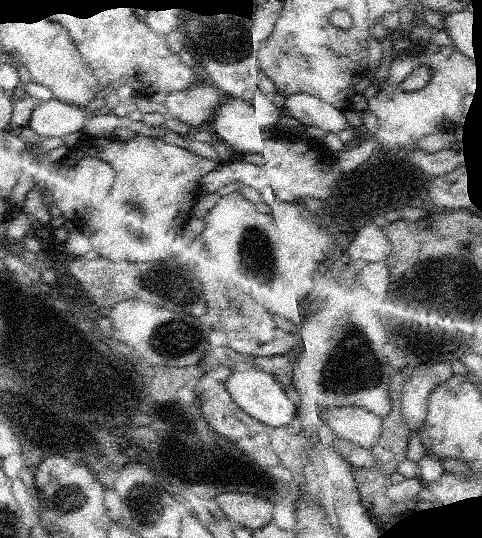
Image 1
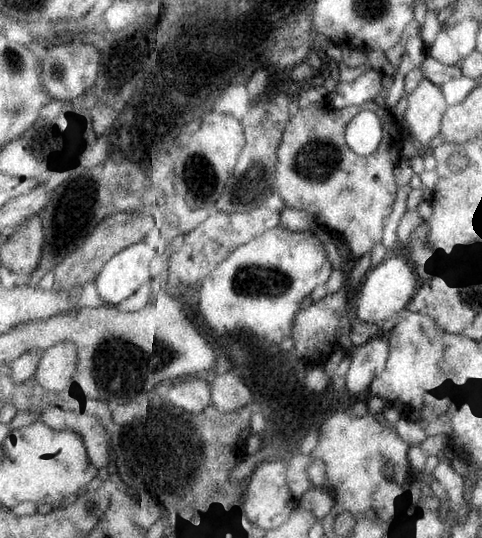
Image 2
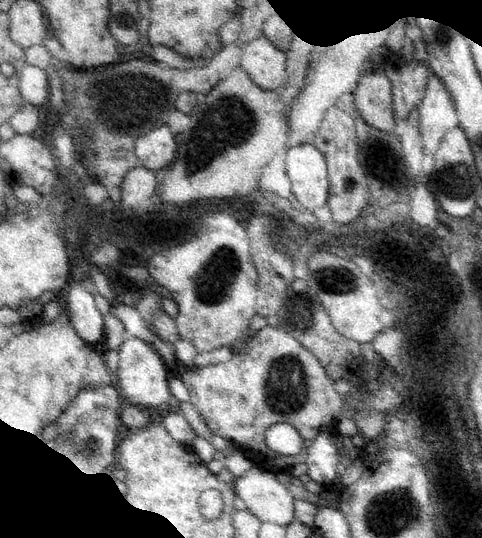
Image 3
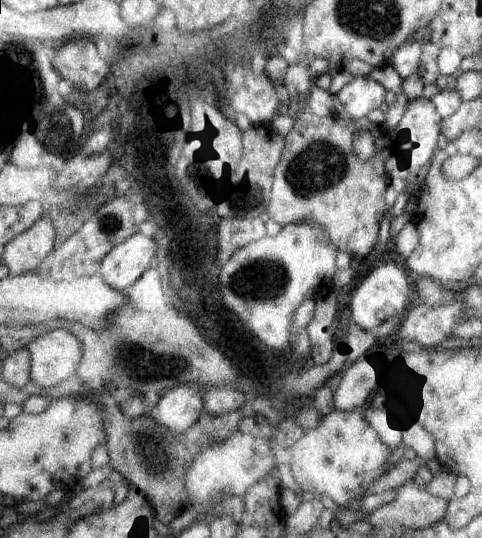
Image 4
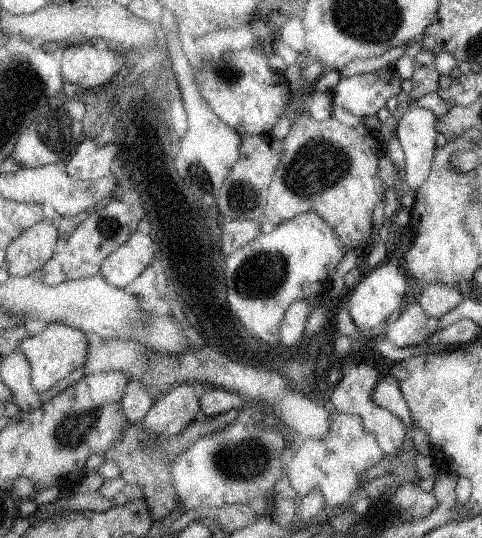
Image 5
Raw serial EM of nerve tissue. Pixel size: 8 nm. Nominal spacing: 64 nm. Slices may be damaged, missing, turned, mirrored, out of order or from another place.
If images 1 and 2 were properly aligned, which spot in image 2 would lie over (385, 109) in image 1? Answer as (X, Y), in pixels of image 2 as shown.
(364, 431)

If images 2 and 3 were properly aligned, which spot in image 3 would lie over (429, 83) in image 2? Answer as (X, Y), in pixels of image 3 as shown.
(292, 521)

